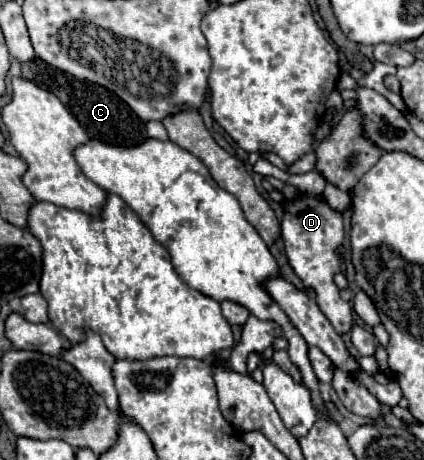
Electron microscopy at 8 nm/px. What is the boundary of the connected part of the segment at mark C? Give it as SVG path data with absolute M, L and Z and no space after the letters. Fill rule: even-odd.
M34 60L34 62L24 64L22 76L26 80L34 80L34 72L36 72L36 84L44 90L50 90L76 116L76 120L84 126L84 130L90 138L94 138L94 140L98 138L100 142L112 144L112 146L136 146L136 144L142 144L144 140L148 140L144 122L112 92L108 92L96 84L80 82L66 72L50 68L42 60Z

